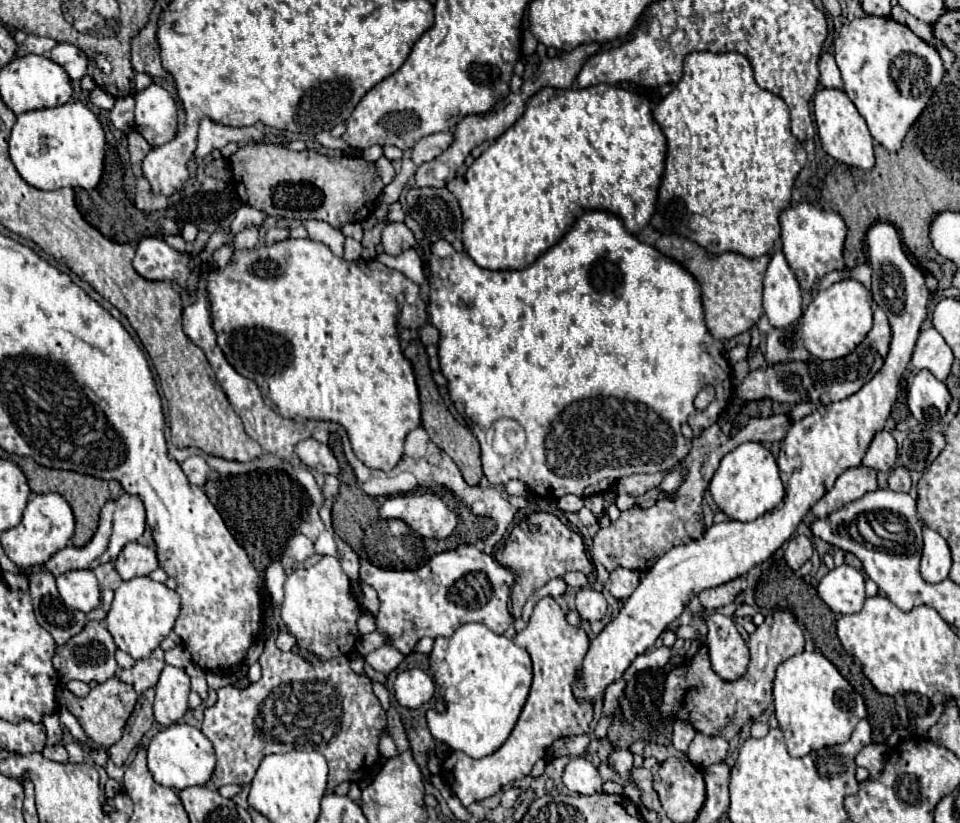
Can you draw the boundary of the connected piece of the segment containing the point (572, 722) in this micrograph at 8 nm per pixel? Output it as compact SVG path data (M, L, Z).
M544 597L536 603L528 627L516 635L514 643L530 653L534 665L534 681L512 735L498 751L484 759L472 759L456 751L442 765L442 779L446 779L462 805L492 797L504 785L516 779L524 779L526 775L530 775L534 763L546 755L546 749L552 745L554 739L584 735L592 725L592 707L586 703L578 703L570 687L588 651L586 631L572 627L566 621L560 605L552 597Z

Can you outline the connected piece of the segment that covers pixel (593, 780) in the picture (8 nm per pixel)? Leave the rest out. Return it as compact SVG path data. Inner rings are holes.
M574 757L562 773L564 785L580 795L594 795L602 791L602 779L598 769L584 757Z

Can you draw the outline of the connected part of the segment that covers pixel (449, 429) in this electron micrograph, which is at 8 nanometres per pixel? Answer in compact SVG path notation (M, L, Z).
M418 341L418 343L410 343L404 351L406 359L412 363L414 367L414 375L416 375L416 383L418 383L418 391L420 391L420 405L422 405L422 427L426 429L426 433L430 435L430 441L434 445L438 445L460 469L462 477L466 479L466 483L470 485L478 485L480 479L484 477L482 473L482 467L480 467L480 445L478 445L478 439L470 433L468 427L464 427L462 423L458 423L446 409L442 397L438 395L438 389L436 389L436 383L432 381L432 371L428 367L428 355L424 351L424 345Z

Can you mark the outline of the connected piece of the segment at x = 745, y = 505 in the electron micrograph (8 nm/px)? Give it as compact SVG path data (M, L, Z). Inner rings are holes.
M746 441L730 451L718 471L710 481L710 493L716 505L736 521L754 521L766 511L772 511L784 499L784 487L780 479L780 471L772 453L758 441Z

